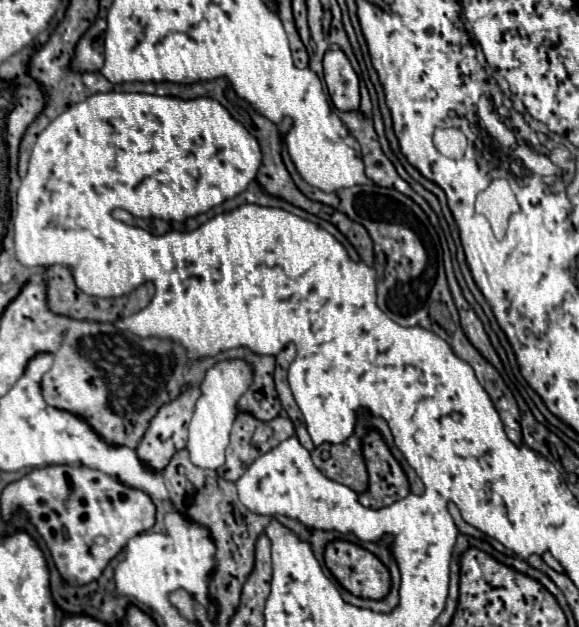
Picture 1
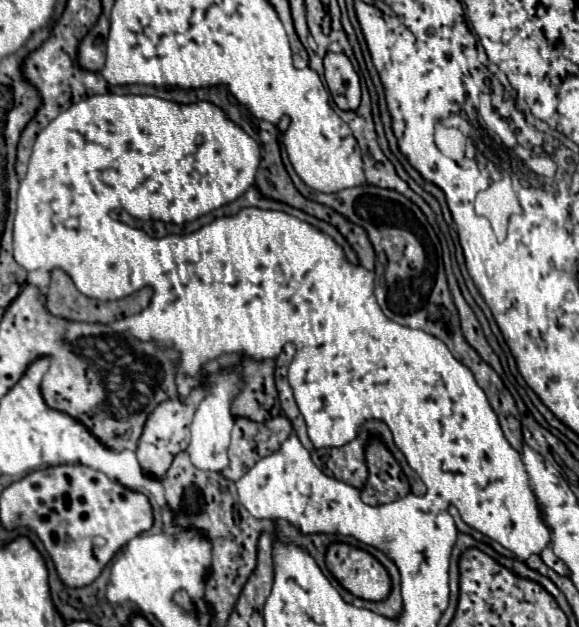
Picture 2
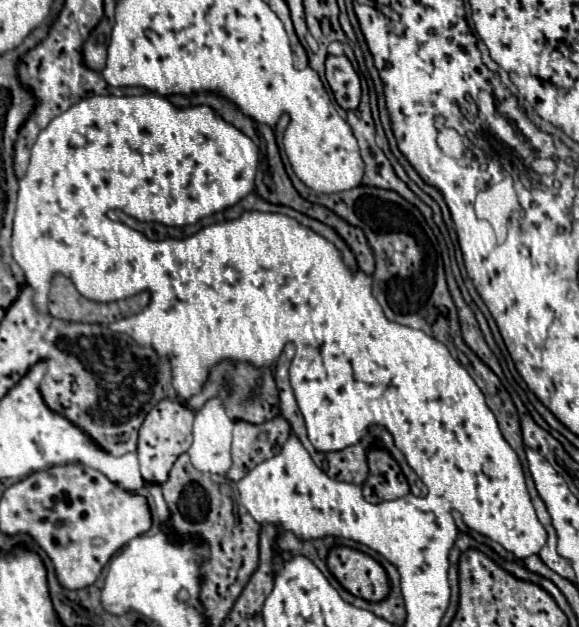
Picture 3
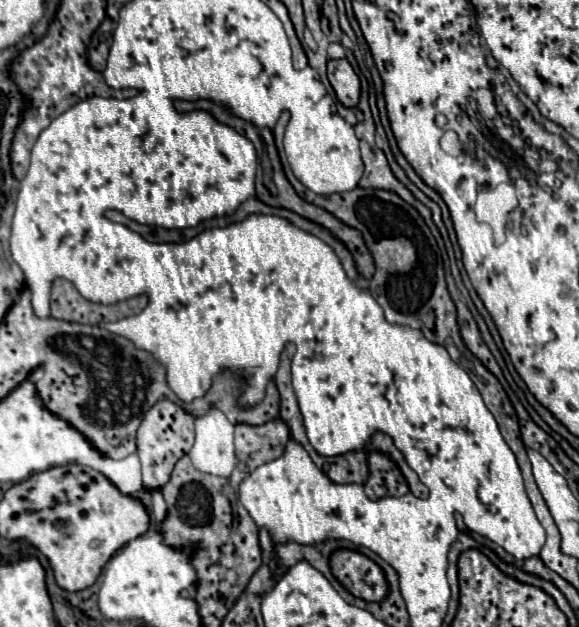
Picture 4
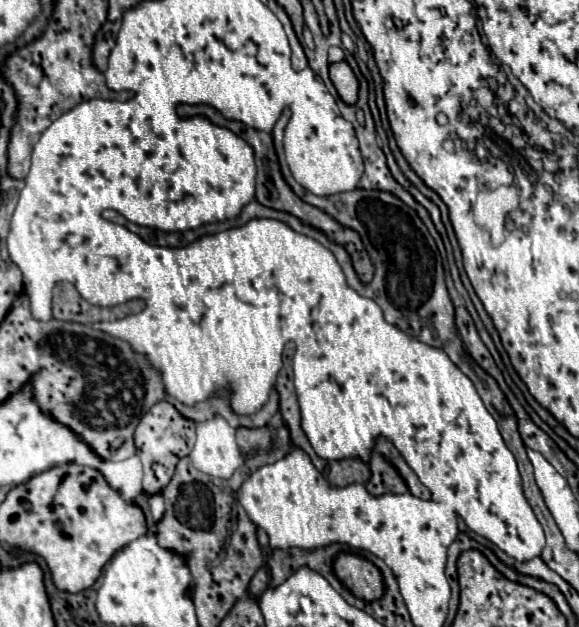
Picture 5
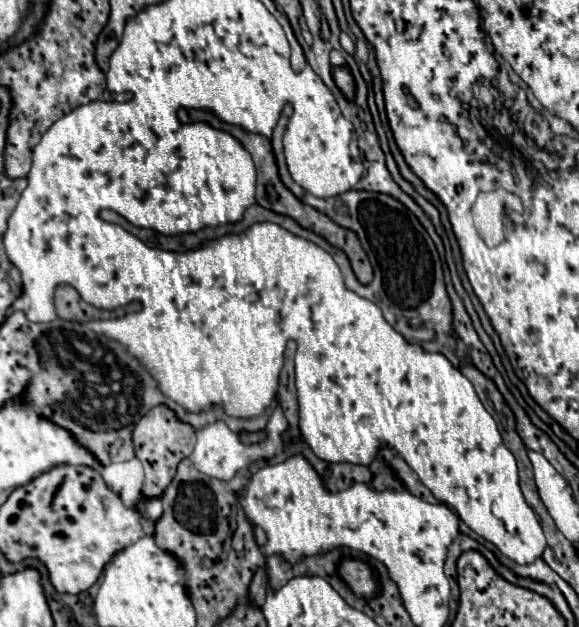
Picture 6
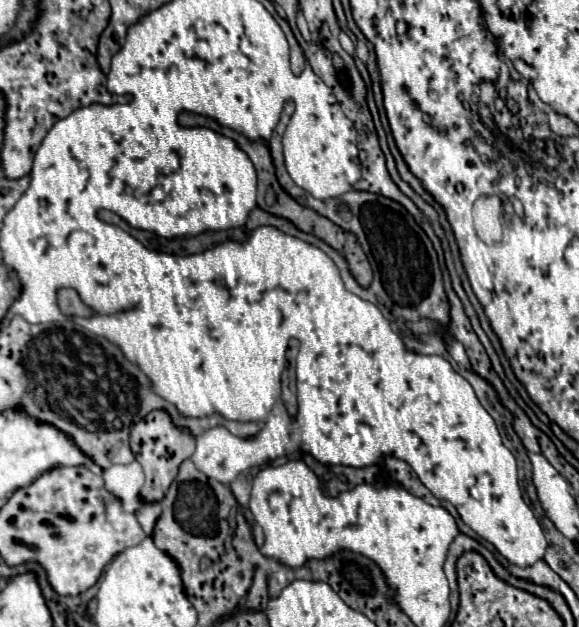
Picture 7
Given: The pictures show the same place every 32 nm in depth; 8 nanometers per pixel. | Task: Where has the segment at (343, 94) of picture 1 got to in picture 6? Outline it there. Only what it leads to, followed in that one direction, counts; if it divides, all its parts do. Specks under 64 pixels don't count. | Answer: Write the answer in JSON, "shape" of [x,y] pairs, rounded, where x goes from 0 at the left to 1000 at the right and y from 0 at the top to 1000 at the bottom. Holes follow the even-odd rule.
{"shape":[[[577,108],[577,128],[601,159],[611,159],[611,128],[601,108]]]}

